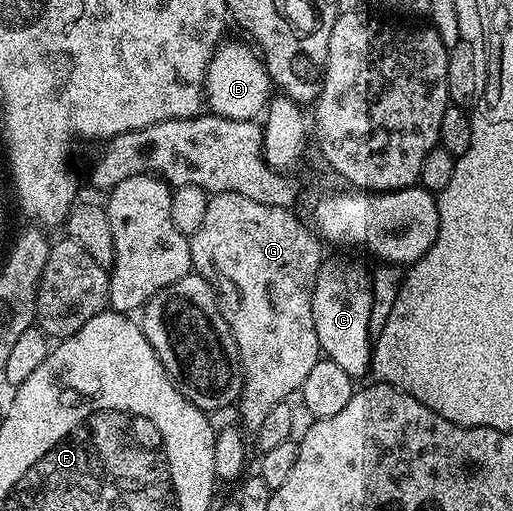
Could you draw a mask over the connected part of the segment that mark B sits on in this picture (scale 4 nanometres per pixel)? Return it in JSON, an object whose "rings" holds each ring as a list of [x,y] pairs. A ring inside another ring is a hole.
{"rings":[[[230,38],[223,39],[208,62],[204,104],[213,115],[233,120],[253,120],[263,115],[272,99],[270,76],[266,73],[262,57],[249,43],[246,44]]]}

